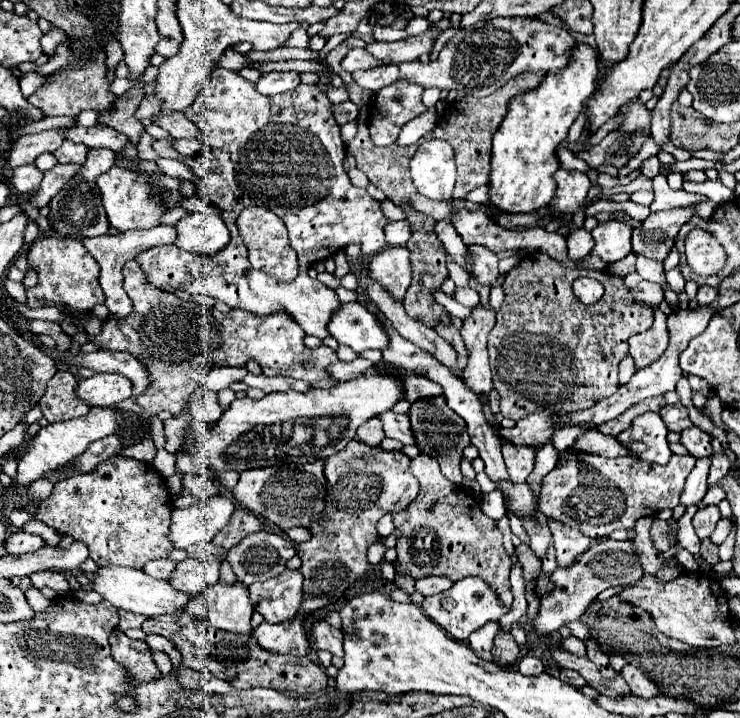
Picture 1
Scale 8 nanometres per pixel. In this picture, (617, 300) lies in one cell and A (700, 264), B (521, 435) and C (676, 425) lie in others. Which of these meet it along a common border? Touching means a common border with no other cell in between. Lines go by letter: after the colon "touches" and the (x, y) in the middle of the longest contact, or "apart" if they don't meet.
A: apart
B: touches (545, 409)
C: apart

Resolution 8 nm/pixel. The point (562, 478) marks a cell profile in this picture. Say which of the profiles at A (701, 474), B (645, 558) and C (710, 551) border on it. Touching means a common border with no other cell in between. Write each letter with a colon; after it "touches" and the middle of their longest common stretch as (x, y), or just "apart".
A: touches (685, 481)
B: touches (640, 518)
C: apart

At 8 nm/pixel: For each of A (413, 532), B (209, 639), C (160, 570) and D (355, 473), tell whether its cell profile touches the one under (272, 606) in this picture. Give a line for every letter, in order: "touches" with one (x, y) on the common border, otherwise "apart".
A: apart
B: apart
C: apart
D: touches (299, 603)

